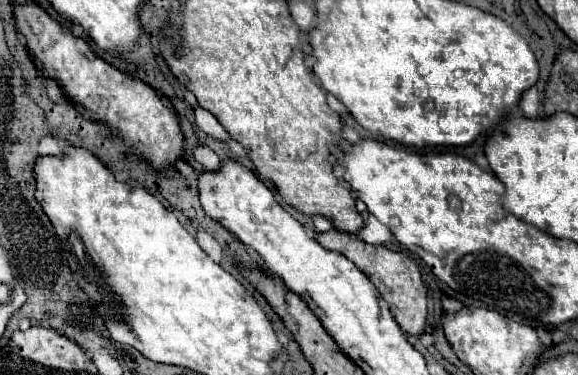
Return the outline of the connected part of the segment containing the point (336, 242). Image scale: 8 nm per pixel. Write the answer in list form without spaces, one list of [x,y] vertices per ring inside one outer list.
[[[329,230],[329,232],[315,232],[315,240],[327,248],[327,250],[337,250],[341,254],[345,254],[351,262],[355,262],[355,266],[367,274],[367,278],[375,284],[375,288],[379,290],[381,298],[385,298],[385,302],[389,304],[389,310],[393,314],[393,318],[397,320],[397,324],[411,336],[419,336],[425,330],[425,320],[427,320],[427,288],[421,280],[419,268],[415,264],[413,258],[401,254],[401,252],[393,252],[385,246],[373,246],[367,244],[359,238],[351,238],[353,234],[341,232],[341,230]]]

